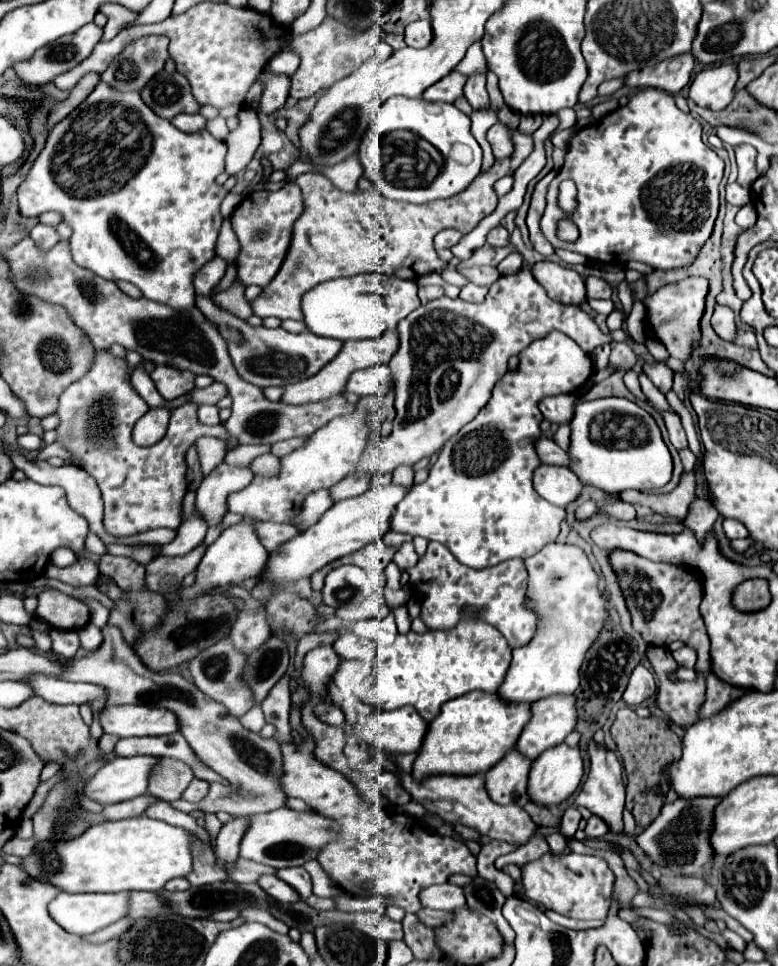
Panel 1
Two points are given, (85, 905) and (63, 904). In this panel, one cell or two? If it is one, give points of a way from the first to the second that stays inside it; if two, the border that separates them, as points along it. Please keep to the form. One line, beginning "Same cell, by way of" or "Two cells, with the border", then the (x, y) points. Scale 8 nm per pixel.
Same cell, by way of (73, 911)

